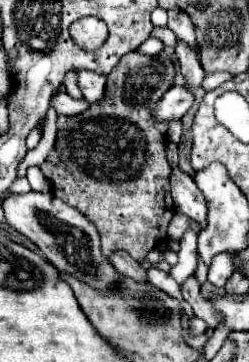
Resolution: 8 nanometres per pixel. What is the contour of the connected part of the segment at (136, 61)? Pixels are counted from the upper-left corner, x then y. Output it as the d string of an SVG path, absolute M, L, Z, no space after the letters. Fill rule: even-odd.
M133 52L113 68L107 76L105 98L77 118L57 118L57 142L55 150L61 154L63 164L41 164L39 170L51 182L53 194L73 208L79 208L99 230L103 254L111 256L117 250L127 250L131 258L141 262L149 250L167 238L167 226L173 218L173 204L169 200L169 176L171 166L167 162L167 122L153 116L153 106L173 86L175 66L165 52L159 56L145 56Z

